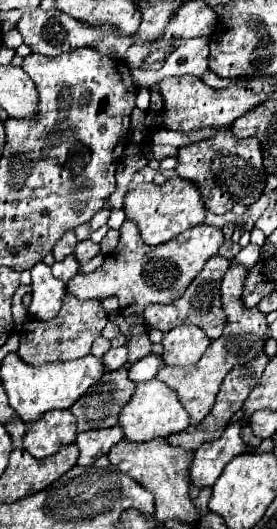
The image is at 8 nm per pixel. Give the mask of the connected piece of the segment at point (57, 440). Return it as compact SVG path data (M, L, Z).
M48 411L38 421L30 423L22 447L36 459L56 453L60 447L74 443L76 439L76 419L70 411Z

